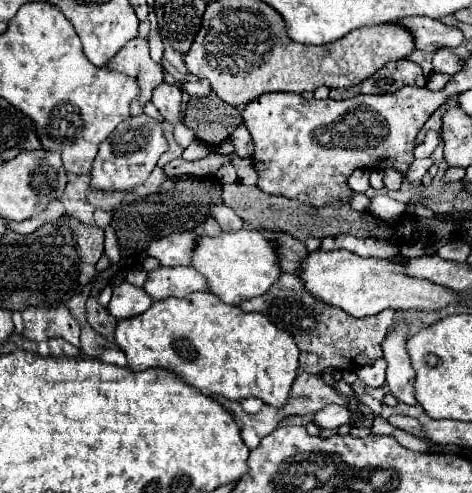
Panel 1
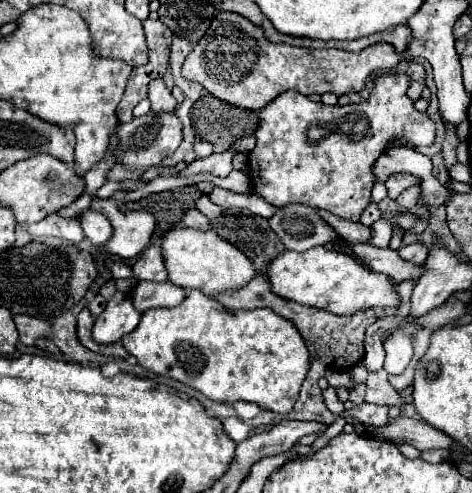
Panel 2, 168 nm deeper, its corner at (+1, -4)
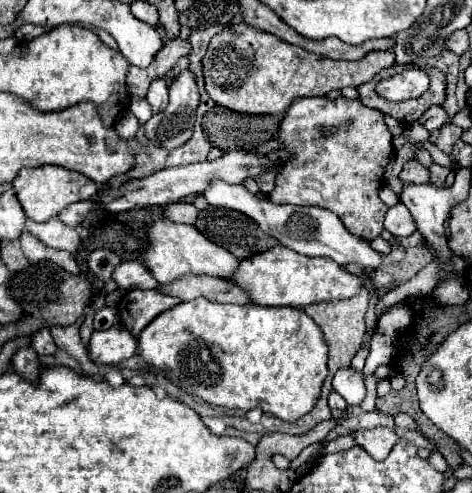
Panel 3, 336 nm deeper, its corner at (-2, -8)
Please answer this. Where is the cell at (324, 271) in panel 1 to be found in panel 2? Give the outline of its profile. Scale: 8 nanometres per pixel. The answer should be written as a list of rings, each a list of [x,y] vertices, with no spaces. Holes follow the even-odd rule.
[[[321,246],[305,252],[295,252],[295,250],[283,252],[283,256],[277,256],[271,262],[267,278],[271,280],[271,286],[279,296],[339,316],[351,316],[359,310],[375,306],[399,308],[401,304],[397,294],[397,284],[389,276],[365,268],[361,262],[357,262],[355,258],[343,252],[325,250]]]

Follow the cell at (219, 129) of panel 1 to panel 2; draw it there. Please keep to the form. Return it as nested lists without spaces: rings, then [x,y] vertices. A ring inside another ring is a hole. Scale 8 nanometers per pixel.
[[[203,94],[191,108],[195,134],[213,144],[215,152],[225,152],[235,140],[249,136],[257,128],[257,114]]]

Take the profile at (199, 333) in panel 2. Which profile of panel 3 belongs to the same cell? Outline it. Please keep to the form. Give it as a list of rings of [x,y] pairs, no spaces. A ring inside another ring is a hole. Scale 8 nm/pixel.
[[[192,300],[182,302],[158,318],[154,318],[138,338],[142,348],[142,358],[146,364],[164,370],[170,374],[172,382],[190,394],[202,398],[212,406],[222,408],[238,408],[252,410],[260,408],[266,414],[272,414],[286,422],[296,422],[304,414],[308,414],[320,398],[324,378],[328,374],[326,356],[328,344],[314,324],[314,320],[300,308],[280,306],[256,306],[256,304],[218,304],[210,300]]]

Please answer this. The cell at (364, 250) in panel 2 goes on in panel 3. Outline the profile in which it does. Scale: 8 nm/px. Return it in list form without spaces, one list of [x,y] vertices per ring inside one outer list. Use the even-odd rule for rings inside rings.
[[[210,180],[208,188],[202,192],[202,196],[206,198],[206,202],[210,206],[222,206],[222,208],[230,208],[230,210],[238,210],[246,216],[250,216],[266,234],[274,236],[282,246],[304,254],[304,256],[322,256],[322,258],[330,258],[334,262],[338,262],[340,266],[346,266],[350,262],[360,264],[368,270],[376,270],[382,266],[382,258],[384,254],[378,254],[370,248],[368,242],[360,240],[358,236],[352,236],[342,222],[338,220],[338,216],[334,216],[334,212],[318,208],[318,206],[278,206],[270,200],[260,200],[258,196],[250,194],[244,186],[234,186],[228,184],[224,180]]]

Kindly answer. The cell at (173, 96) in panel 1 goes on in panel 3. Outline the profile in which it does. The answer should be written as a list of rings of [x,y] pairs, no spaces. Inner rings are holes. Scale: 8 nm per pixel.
[[[156,78],[150,88],[148,88],[148,94],[146,94],[150,106],[152,106],[152,114],[158,114],[166,108],[168,104],[168,84],[164,78]]]

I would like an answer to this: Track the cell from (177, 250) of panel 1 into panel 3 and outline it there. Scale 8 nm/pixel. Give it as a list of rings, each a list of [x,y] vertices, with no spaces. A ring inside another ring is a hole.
[[[126,260],[120,266],[116,266],[116,270],[112,272],[112,280],[118,284],[120,290],[126,290],[126,292],[134,288],[154,290],[158,286],[158,282],[138,260]]]

